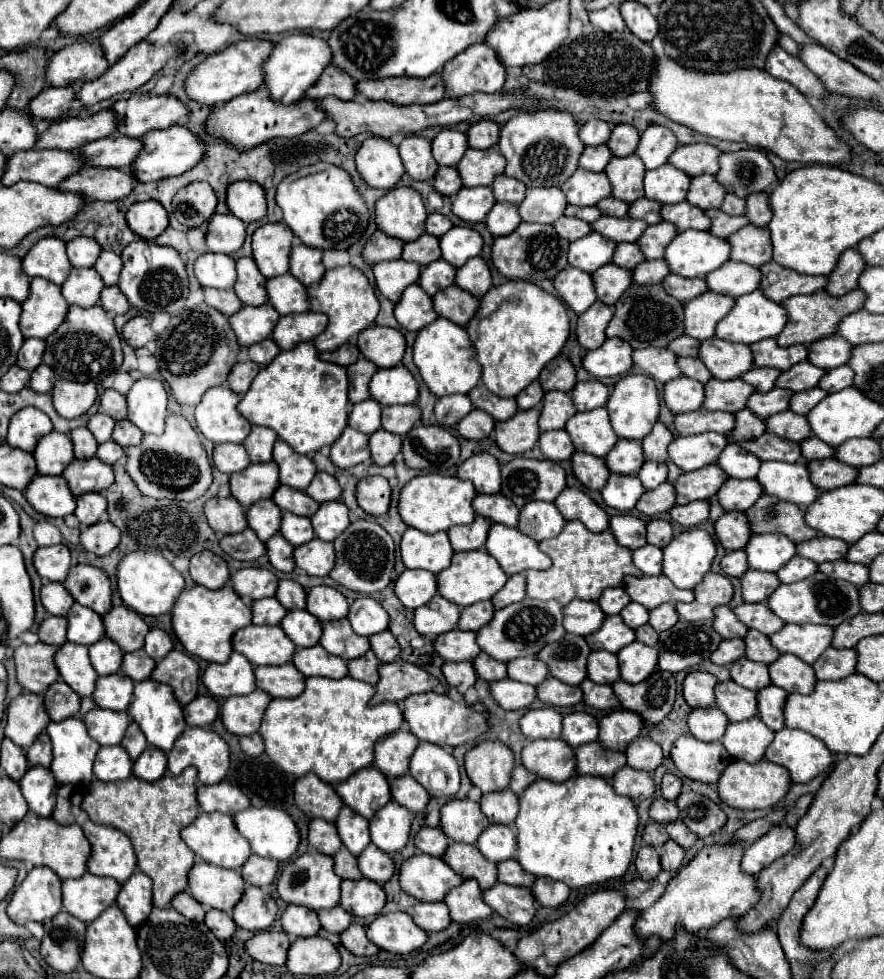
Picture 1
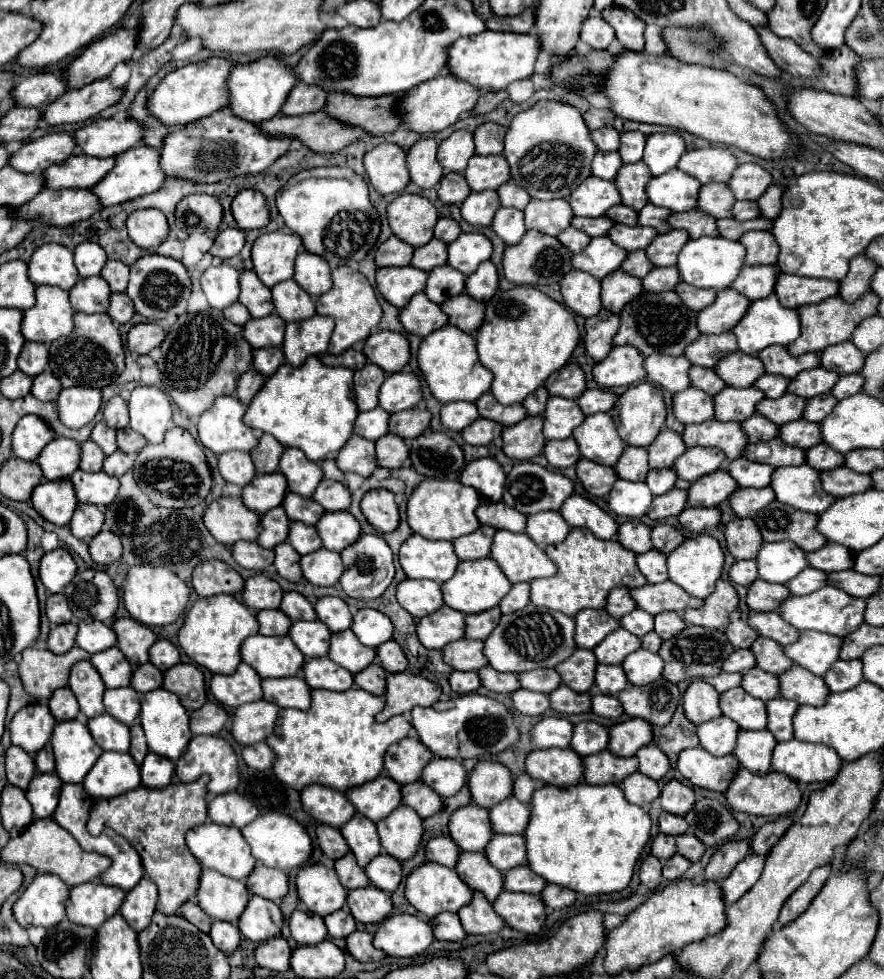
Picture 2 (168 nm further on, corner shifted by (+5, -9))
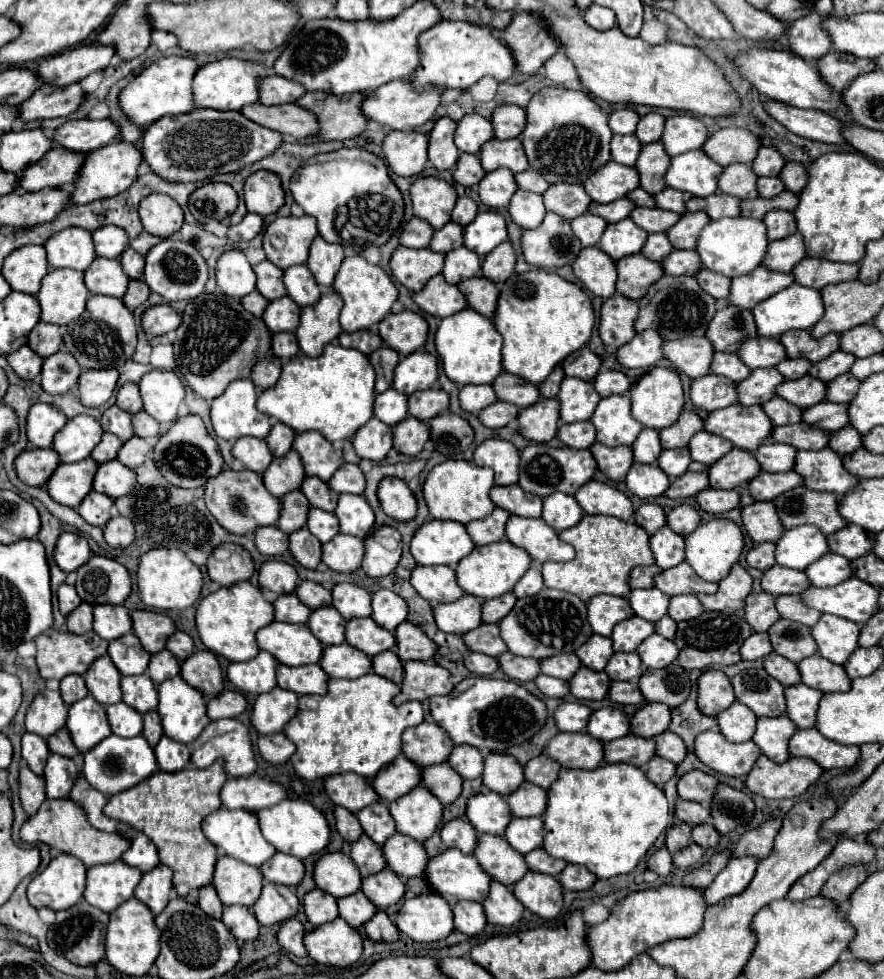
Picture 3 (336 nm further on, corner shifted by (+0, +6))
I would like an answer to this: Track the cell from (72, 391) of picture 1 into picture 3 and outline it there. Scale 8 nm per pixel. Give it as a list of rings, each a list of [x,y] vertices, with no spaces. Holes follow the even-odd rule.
[[[84,370],[78,378],[80,402],[88,408],[102,406],[114,392],[118,370]]]

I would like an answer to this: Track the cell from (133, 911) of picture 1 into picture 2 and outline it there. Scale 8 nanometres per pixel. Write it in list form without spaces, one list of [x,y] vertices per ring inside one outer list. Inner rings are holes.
[[[143,877],[139,885],[127,893],[125,903],[121,907],[121,915],[139,933],[151,923],[155,905],[157,905],[157,885],[149,877]]]

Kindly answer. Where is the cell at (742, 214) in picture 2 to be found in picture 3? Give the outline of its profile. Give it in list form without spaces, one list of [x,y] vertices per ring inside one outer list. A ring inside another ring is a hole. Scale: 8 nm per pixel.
[[[758,178],[756,188],[762,198],[774,198],[776,194],[780,194],[784,190],[784,184],[780,178]]]

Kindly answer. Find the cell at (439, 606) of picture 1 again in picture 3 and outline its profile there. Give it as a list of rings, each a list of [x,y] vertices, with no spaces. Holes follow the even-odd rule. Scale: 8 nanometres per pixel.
[[[464,594],[456,602],[436,604],[434,606],[436,626],[442,632],[466,634],[466,632],[470,632],[470,630],[474,630],[482,624],[480,606],[482,606],[482,602],[476,596],[470,596],[470,594]]]

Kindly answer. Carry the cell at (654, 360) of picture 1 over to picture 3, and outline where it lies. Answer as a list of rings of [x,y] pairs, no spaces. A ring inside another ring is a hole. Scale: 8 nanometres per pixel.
[[[690,336],[682,340],[664,342],[662,352],[664,352],[664,358],[668,358],[678,372],[688,374],[690,378],[708,374],[710,360],[714,354],[714,350],[710,348],[710,342],[704,336],[702,338]]]

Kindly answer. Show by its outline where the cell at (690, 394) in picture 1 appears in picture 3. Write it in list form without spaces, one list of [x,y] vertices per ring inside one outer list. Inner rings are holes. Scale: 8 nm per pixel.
[[[716,374],[694,378],[690,386],[690,400],[696,408],[702,408],[706,412],[736,404],[734,382]]]

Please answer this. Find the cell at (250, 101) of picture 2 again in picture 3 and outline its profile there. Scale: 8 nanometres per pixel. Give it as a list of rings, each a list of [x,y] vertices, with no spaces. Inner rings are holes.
[[[222,58],[202,66],[194,76],[194,102],[196,108],[214,110],[242,110],[248,104],[260,102],[260,82],[268,76],[262,62],[242,58]]]

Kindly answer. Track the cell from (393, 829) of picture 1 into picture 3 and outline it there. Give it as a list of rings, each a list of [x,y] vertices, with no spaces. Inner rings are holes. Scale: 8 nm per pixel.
[[[416,786],[406,796],[390,802],[390,814],[400,834],[424,842],[440,824],[442,804],[424,786]]]

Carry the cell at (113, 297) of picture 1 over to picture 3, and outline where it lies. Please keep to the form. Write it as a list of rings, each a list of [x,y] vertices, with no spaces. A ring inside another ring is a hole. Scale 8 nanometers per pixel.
[[[130,280],[130,282],[128,282],[128,290],[126,290],[126,294],[122,296],[122,302],[126,304],[128,310],[134,310],[134,308],[138,308],[148,296],[150,296],[150,288],[146,288],[146,282],[144,282],[144,280]]]

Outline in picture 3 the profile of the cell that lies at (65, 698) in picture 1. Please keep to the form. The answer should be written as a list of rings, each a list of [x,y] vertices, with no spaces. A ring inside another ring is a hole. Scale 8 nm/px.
[[[70,674],[70,676],[62,678],[60,680],[60,694],[62,694],[62,700],[66,706],[72,706],[74,702],[82,700],[84,696],[88,696],[84,678],[80,674]]]

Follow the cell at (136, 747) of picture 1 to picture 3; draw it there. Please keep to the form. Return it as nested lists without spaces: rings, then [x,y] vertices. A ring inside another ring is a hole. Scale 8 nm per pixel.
[[[150,710],[146,714],[142,714],[142,720],[144,720],[144,730],[142,730],[142,736],[148,740],[150,746],[156,746],[160,736],[162,736],[162,724],[158,720],[158,712]]]

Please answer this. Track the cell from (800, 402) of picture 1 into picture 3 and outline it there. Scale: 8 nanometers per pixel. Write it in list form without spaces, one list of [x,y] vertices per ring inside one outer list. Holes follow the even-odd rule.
[[[842,374],[826,384],[826,400],[836,404],[848,404],[858,392],[858,384],[860,382],[854,380],[854,376]]]

